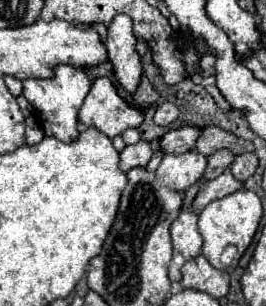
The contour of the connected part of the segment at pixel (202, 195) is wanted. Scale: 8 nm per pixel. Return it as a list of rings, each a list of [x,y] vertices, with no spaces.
[[[228,170],[228,172],[222,172],[218,178],[202,182],[200,192],[198,192],[198,196],[196,196],[196,200],[194,200],[192,206],[194,206],[196,212],[200,212],[200,210],[202,210],[206,204],[210,204],[212,200],[224,198],[224,196],[228,196],[228,194],[234,194],[234,192],[238,192],[240,188],[242,188],[242,182],[236,180],[230,170]]]

